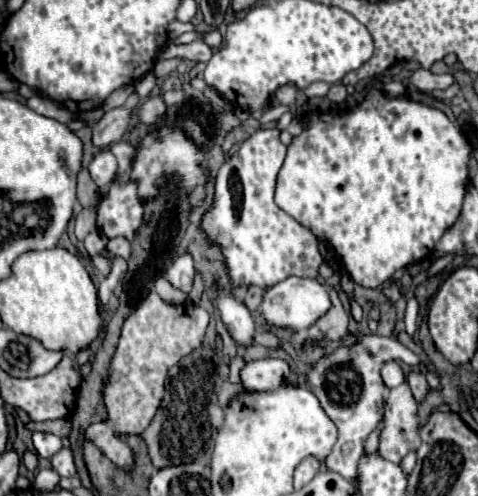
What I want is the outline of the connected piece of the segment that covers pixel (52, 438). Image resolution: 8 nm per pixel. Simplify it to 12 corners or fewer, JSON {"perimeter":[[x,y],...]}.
{"perimeter":[[32,433],[36,453],[50,459],[62,449],[62,439],[52,433]]}

